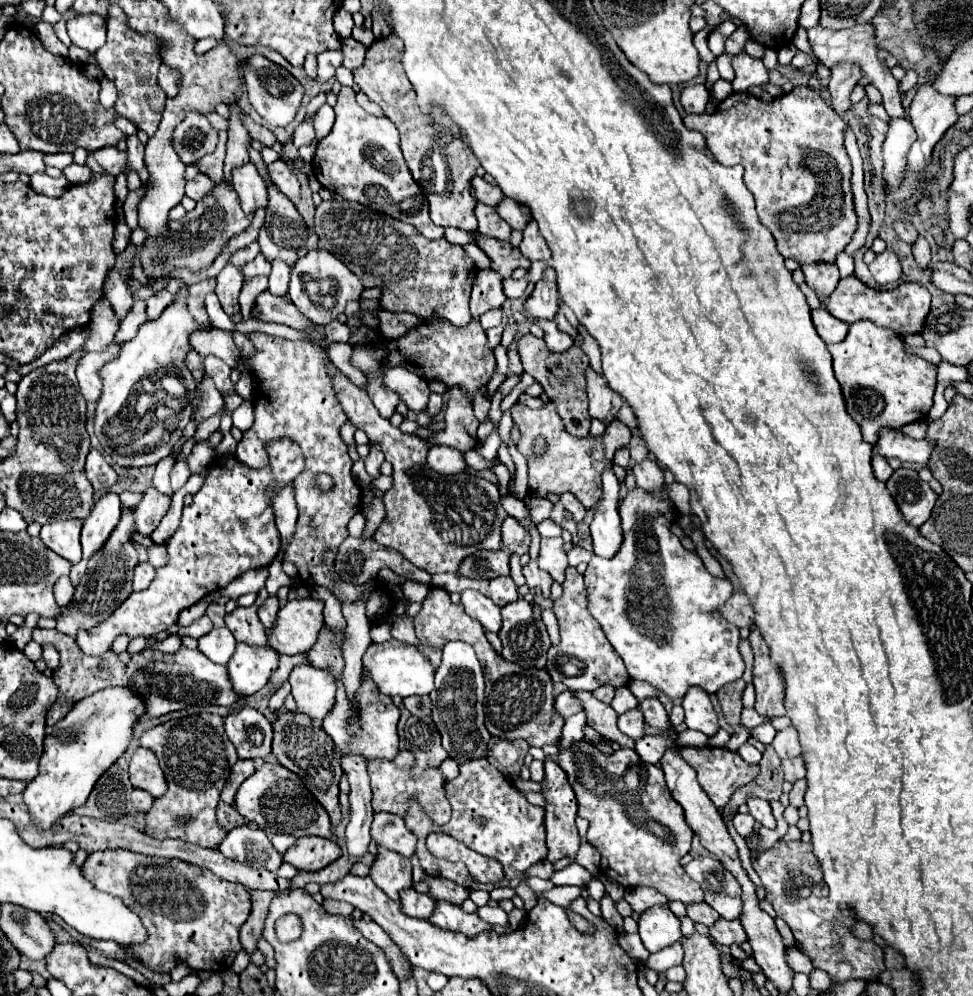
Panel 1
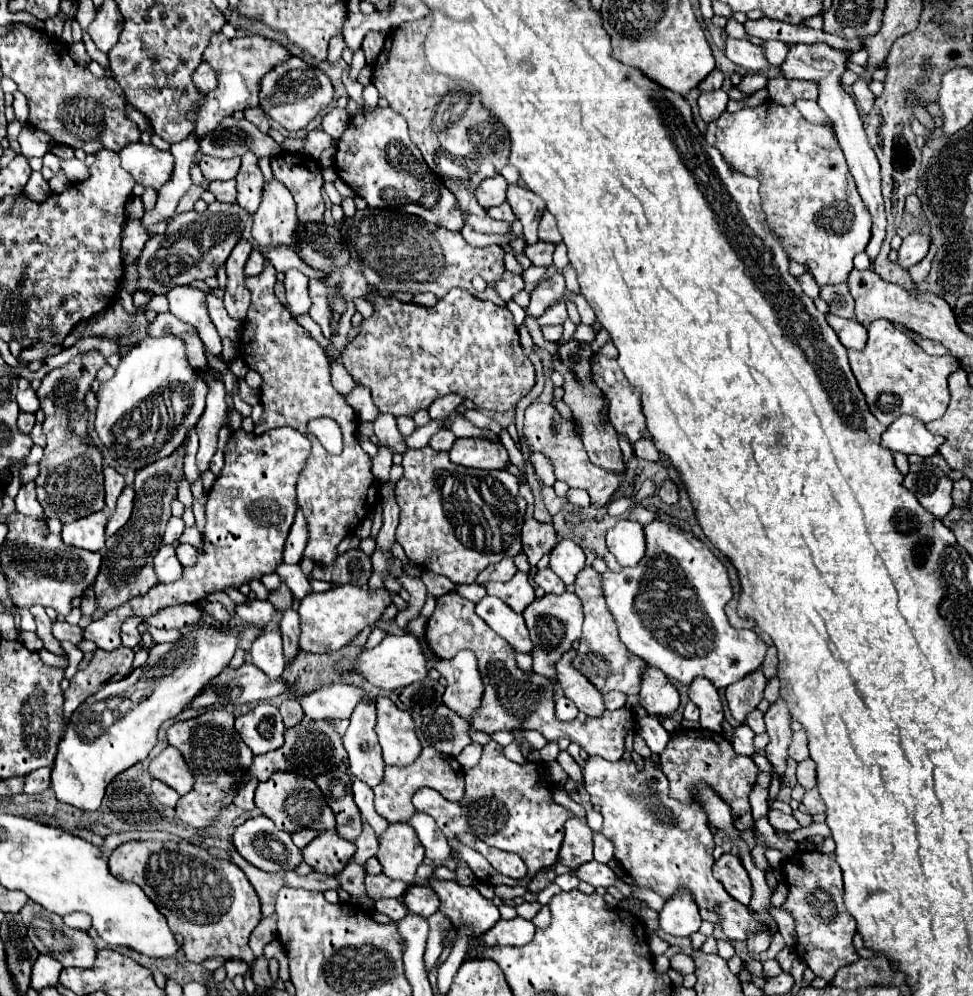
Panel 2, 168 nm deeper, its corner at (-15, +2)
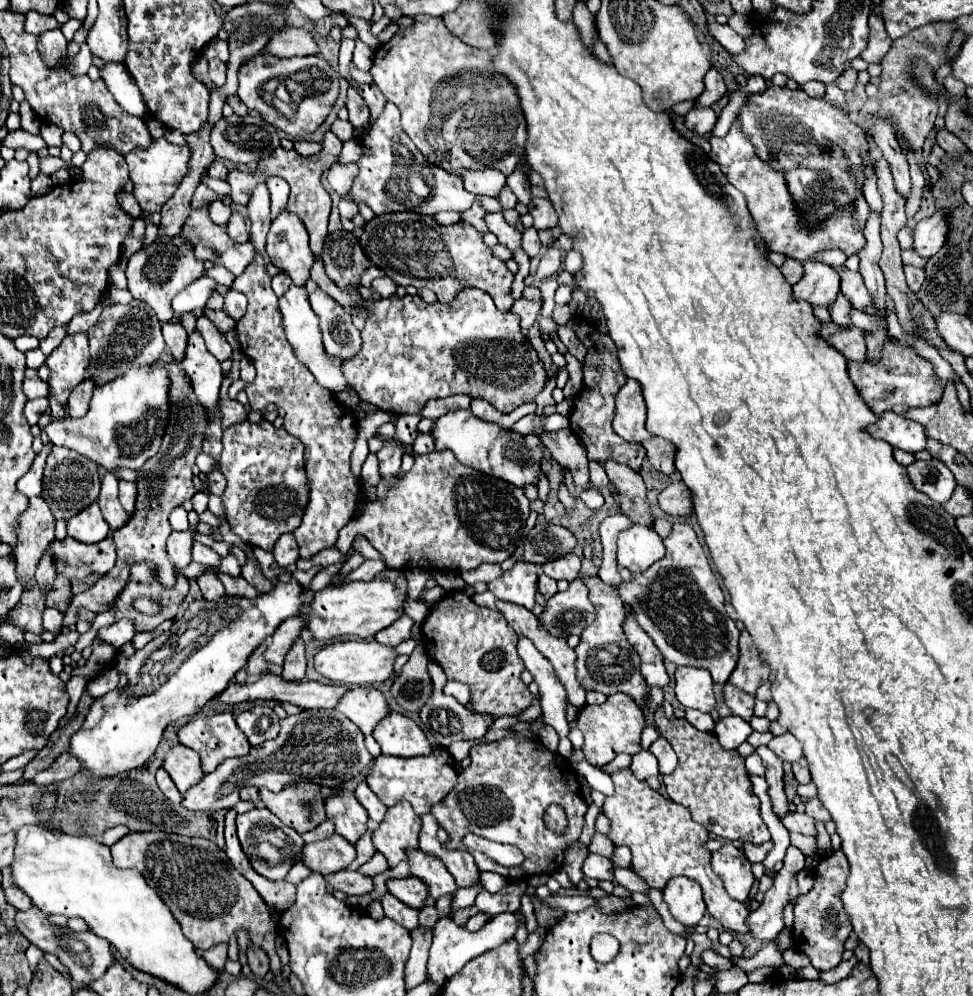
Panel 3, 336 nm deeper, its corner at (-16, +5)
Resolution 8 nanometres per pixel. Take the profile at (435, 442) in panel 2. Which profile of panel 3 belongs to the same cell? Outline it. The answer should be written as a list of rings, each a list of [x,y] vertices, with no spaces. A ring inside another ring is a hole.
[[[424,433],[424,435],[418,435],[414,445],[412,445],[412,453],[414,455],[424,455],[424,453],[432,453],[434,451],[434,443],[432,443],[432,435],[430,433]]]

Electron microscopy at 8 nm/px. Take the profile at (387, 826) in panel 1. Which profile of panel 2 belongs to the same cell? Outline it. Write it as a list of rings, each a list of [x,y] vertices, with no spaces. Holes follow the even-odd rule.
[[[415,812],[415,814],[409,818],[407,824],[415,830],[419,842],[421,842],[423,848],[425,848],[425,856],[431,858],[431,860],[435,862],[435,866],[441,866],[447,858],[451,858],[449,844],[447,844],[447,840],[443,838],[443,832],[437,828],[435,820],[433,820],[429,814]]]

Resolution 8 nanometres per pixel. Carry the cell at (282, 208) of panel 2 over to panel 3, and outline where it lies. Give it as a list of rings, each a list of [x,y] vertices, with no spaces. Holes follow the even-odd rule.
[[[282,211],[268,231],[266,253],[270,261],[286,273],[294,285],[304,287],[310,279],[310,267],[314,263],[314,255],[308,247],[308,231],[296,215]]]

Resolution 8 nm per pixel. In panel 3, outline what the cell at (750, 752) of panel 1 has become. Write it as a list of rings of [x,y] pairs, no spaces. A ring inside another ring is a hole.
[[[736,717],[718,719],[714,727],[714,735],[724,749],[736,749],[740,743],[748,739],[750,733],[752,733],[750,723],[746,723],[744,719],[736,719]]]

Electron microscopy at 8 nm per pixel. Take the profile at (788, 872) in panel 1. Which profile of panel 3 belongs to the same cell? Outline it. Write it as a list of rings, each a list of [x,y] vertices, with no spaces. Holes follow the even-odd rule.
[[[834,851],[830,857],[822,859],[820,865],[816,867],[814,889],[802,895],[794,907],[794,927],[792,927],[794,947],[806,953],[812,965],[820,971],[830,971],[842,961],[844,941],[852,931],[850,919],[840,901],[840,893],[846,887],[846,875],[848,875],[848,859],[842,851]]]

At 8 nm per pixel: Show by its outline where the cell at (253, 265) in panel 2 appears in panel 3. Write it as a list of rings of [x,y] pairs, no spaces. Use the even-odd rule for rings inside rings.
[[[208,203],[194,209],[184,225],[182,237],[192,247],[198,261],[212,261],[224,265],[234,275],[240,275],[252,261],[252,243],[236,243],[228,237],[226,229],[212,223],[208,215]]]

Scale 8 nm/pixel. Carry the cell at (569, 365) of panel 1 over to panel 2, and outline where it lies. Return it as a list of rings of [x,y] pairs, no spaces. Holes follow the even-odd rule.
[[[569,340],[565,346],[557,346],[557,354],[551,356],[551,366],[555,372],[559,372],[565,378],[563,390],[563,402],[571,408],[573,412],[573,420],[579,424],[579,436],[583,440],[583,446],[591,458],[591,462],[597,462],[597,466],[603,466],[605,470],[611,472],[623,472],[625,464],[623,464],[623,456],[617,444],[617,432],[611,426],[611,422],[607,420],[607,416],[601,414],[603,410],[603,392],[599,390],[599,386],[593,380],[591,374],[591,366],[593,366],[593,350],[589,344],[579,342],[579,340]]]

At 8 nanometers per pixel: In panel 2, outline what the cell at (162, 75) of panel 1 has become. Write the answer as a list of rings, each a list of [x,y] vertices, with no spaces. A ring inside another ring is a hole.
[[[201,62],[197,66],[197,70],[193,72],[193,84],[201,90],[201,92],[207,92],[207,90],[213,90],[217,86],[217,78],[215,72],[211,70],[211,66],[207,66],[207,62]]]

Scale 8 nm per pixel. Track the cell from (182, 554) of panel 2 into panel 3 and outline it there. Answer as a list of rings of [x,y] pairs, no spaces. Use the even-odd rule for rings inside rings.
[[[198,541],[192,547],[192,559],[202,563],[202,565],[208,565],[208,567],[218,567],[220,561],[222,561],[222,557],[214,549],[210,549],[210,547],[206,547],[206,545],[198,543]]]

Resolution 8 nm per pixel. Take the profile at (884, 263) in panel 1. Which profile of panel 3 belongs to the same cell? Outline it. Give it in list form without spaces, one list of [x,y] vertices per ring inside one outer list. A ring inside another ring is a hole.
[[[936,211],[932,217],[922,219],[914,227],[914,251],[920,257],[930,259],[942,249],[950,231],[948,217],[950,217],[948,211]]]

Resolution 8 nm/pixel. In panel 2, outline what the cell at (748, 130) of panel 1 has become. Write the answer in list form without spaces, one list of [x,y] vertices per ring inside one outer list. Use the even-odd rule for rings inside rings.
[[[765,100],[753,108],[743,106],[733,114],[723,112],[715,122],[707,124],[705,138],[731,166],[739,168],[747,176],[759,178],[763,210],[769,216],[771,228],[779,234],[779,238],[783,238],[789,258],[805,264],[819,286],[845,282],[853,270],[855,254],[863,252],[871,238],[873,220],[855,190],[855,180],[847,170],[839,142],[835,142],[833,128],[829,124],[807,122],[795,106],[781,106],[773,100]]]

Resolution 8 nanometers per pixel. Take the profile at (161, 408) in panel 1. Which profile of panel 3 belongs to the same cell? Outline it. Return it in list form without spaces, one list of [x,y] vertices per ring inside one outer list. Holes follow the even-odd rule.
[[[150,365],[132,367],[132,371],[124,373],[112,383],[104,387],[94,387],[90,401],[90,409],[80,419],[60,419],[46,427],[46,433],[54,445],[62,445],[78,451],[88,457],[100,469],[116,471],[116,469],[140,469],[150,457],[154,457],[160,449],[160,435],[164,435],[164,427],[168,423],[168,373],[164,369],[156,369]]]

